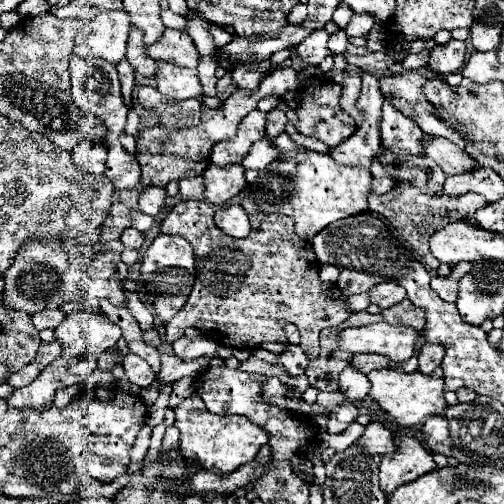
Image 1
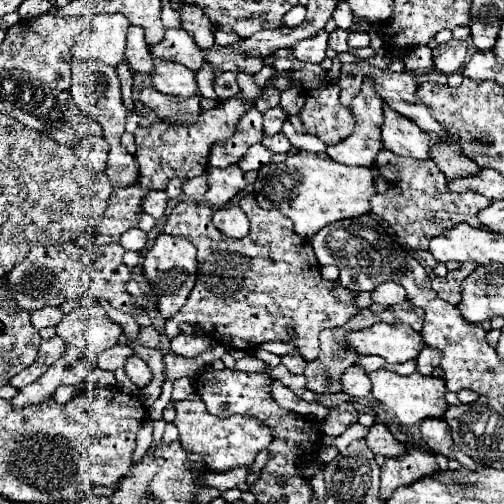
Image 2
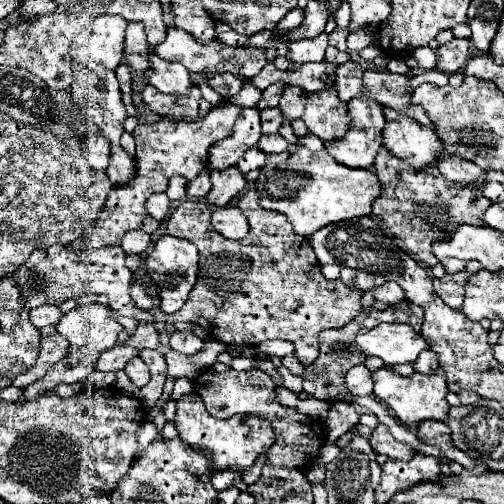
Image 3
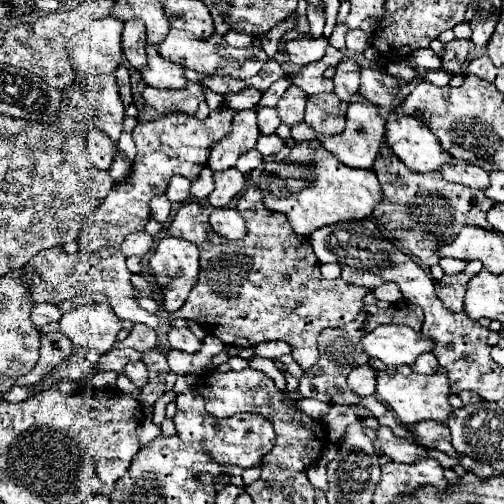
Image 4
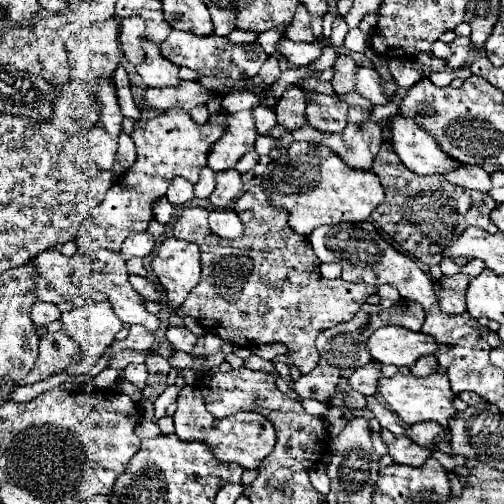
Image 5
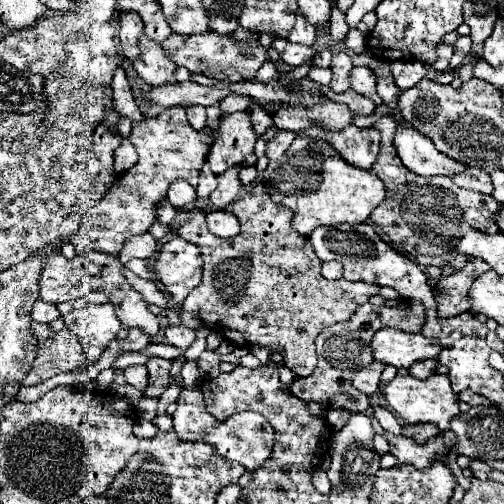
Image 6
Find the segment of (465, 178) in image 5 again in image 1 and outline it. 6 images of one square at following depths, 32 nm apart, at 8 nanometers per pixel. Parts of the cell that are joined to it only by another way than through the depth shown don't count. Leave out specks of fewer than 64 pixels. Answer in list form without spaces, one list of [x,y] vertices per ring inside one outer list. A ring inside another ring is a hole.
[[[434,138],[424,142],[424,148],[426,156],[432,158],[444,170],[446,176],[470,172],[476,168],[476,162],[466,152],[460,152],[460,148],[456,148],[456,144],[452,144],[450,140]]]

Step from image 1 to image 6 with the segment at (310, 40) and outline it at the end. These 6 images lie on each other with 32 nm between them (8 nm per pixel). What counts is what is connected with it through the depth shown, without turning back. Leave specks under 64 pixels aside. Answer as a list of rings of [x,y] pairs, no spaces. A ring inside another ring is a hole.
[[[274,38],[272,48],[278,50],[282,62],[288,64],[288,66],[300,66],[308,58],[314,58],[314,48],[304,46],[304,44],[294,44],[294,42],[282,40],[282,38]]]

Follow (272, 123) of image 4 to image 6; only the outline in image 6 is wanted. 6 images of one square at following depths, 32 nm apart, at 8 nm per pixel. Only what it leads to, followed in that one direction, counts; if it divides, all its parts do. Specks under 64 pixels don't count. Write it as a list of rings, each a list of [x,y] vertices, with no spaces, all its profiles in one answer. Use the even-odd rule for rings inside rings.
[[[250,106],[248,110],[246,110],[248,114],[252,114],[252,128],[254,128],[254,132],[260,136],[260,134],[264,134],[270,126],[272,126],[272,116],[266,112],[266,110],[262,110],[260,106]]]

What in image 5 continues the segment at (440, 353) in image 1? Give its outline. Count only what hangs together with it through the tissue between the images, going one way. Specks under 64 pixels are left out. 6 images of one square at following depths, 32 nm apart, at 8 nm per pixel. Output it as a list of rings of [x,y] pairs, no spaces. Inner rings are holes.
[[[424,356],[424,358],[420,358],[420,360],[410,368],[410,372],[412,372],[414,376],[418,376],[418,378],[430,376],[430,374],[434,374],[436,370],[438,370],[438,362],[436,362],[434,356]]]

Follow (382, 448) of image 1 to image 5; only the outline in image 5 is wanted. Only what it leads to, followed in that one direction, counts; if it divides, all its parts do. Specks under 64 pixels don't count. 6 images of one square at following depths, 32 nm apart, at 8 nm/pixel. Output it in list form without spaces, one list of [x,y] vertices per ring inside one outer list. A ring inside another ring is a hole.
[[[382,430],[380,436],[388,444],[388,454],[398,464],[410,464],[410,466],[420,466],[420,464],[424,464],[424,460],[432,458],[432,452],[442,442],[442,440],[436,440],[436,444],[432,444],[432,446],[418,446],[408,436],[394,436],[388,430]]]

